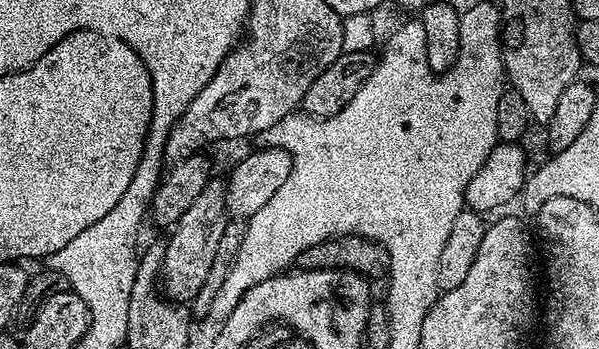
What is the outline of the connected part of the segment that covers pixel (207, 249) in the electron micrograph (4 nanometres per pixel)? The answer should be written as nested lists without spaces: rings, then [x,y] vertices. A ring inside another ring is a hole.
[[[212,179],[193,199],[193,207],[181,215],[179,224],[174,226],[172,235],[165,241],[163,267],[161,270],[161,289],[170,300],[176,303],[194,302],[201,283],[209,276],[209,267],[213,267],[213,258],[217,255],[217,243],[221,243],[223,229],[227,226],[229,214],[225,207],[225,185],[222,180]]]

